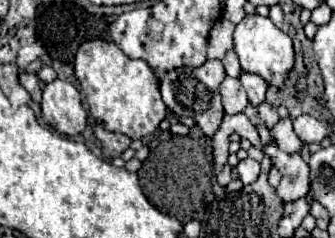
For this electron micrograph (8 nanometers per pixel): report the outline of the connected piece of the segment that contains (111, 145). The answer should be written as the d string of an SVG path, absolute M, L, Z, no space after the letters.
M96 124L96 126L94 126L94 134L96 134L96 138L100 140L102 148L106 148L106 150L110 152L112 158L120 156L120 154L130 146L130 138L128 138L128 136L116 134L116 132L108 132L108 130L104 130L102 124Z

